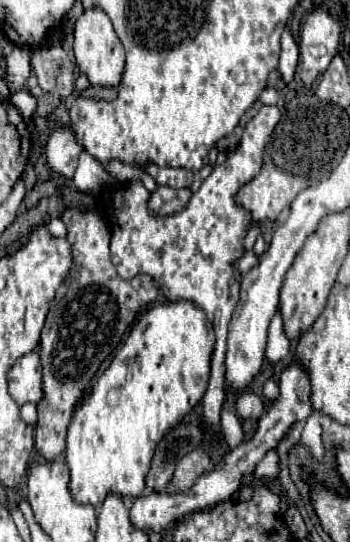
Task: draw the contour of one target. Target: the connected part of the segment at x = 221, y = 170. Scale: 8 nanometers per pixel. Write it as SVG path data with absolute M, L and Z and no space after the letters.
M263 106L257 116L253 116L241 136L241 142L229 158L215 166L211 176L201 184L197 194L191 194L187 206L169 216L157 216L149 210L151 192L143 188L141 182L133 182L119 192L117 208L111 216L113 236L111 236L111 260L117 274L123 280L137 276L137 272L147 272L159 284L169 300L191 300L207 312L213 324L217 342L211 360L211 378L207 394L203 396L203 424L221 438L221 408L225 400L223 366L225 366L225 340L231 314L239 300L241 274L233 268L233 262L243 254L243 236L251 226L251 216L235 204L237 190L247 184L263 164L263 148L279 122L281 112L277 106Z

